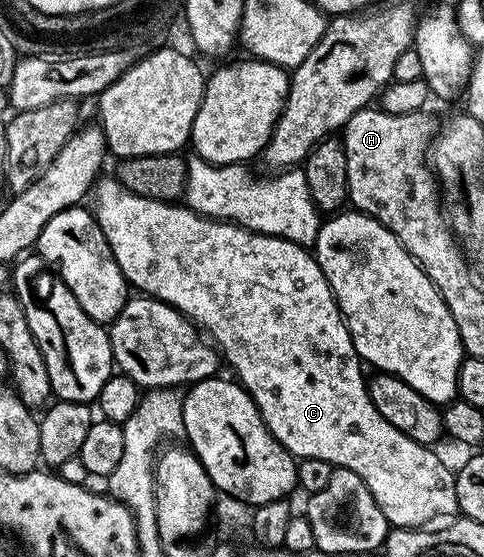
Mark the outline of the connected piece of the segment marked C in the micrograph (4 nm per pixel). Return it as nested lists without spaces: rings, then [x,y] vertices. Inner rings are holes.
[[[104,175],[97,180],[94,186],[94,198],[96,197],[96,209],[94,208],[94,216],[96,218],[97,223],[102,227],[102,235],[106,235],[106,243],[110,243],[110,251],[114,255],[114,259],[118,263],[118,267],[122,271],[122,275],[124,276],[124,280],[128,282],[129,286],[133,290],[139,291],[141,294],[155,297],[158,301],[165,301],[168,305],[173,305],[177,311],[182,314],[182,316],[189,318],[193,325],[199,327],[207,336],[210,338],[211,344],[218,347],[219,352],[222,354],[223,360],[226,362],[226,365],[229,365],[230,368],[233,369],[235,380],[239,381],[241,385],[243,385],[244,389],[250,396],[254,399],[254,403],[258,407],[258,411],[262,415],[262,419],[266,423],[266,427],[271,433],[274,435],[274,439],[278,439],[278,443],[282,443],[284,445],[284,450],[287,453],[291,453],[293,457],[297,459],[303,459],[309,457],[310,459],[322,459],[323,461],[328,461],[332,466],[339,467],[341,469],[349,469],[350,471],[354,471],[359,475],[363,481],[366,483],[366,487],[370,491],[370,495],[374,495],[374,499],[378,503],[378,507],[382,511],[382,515],[386,515],[386,519],[388,520],[389,526],[395,527],[397,529],[410,529],[413,531],[419,530],[419,525],[424,525],[427,521],[432,521],[435,517],[448,517],[444,519],[452,519],[460,513],[460,504],[458,503],[458,495],[456,494],[456,473],[453,470],[448,470],[448,465],[446,462],[443,461],[442,458],[439,457],[438,454],[435,452],[437,451],[435,448],[429,447],[427,445],[423,445],[422,443],[418,443],[414,439],[410,439],[406,436],[402,431],[398,431],[398,427],[394,427],[390,423],[386,423],[386,419],[379,413],[378,410],[374,407],[374,403],[370,399],[370,395],[368,394],[368,381],[366,380],[366,376],[364,377],[364,373],[360,368],[362,368],[362,362],[360,356],[356,354],[356,348],[354,347],[354,343],[352,342],[352,336],[348,333],[348,325],[344,321],[344,316],[341,315],[340,309],[336,306],[336,297],[332,294],[332,288],[328,285],[328,280],[326,279],[326,275],[320,270],[320,265],[316,261],[315,256],[305,246],[296,245],[293,241],[286,240],[285,237],[271,237],[270,235],[266,235],[265,233],[251,233],[249,229],[244,229],[240,225],[234,225],[231,221],[221,221],[219,219],[213,219],[210,217],[204,217],[200,213],[195,213],[193,209],[189,209],[185,207],[183,204],[180,203],[169,203],[167,201],[155,201],[154,199],[142,199],[138,195],[134,195],[130,191],[126,191],[126,187],[122,187],[122,183],[117,181],[115,176],[112,175]]]

